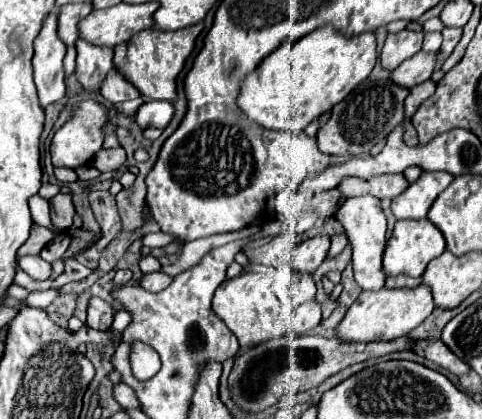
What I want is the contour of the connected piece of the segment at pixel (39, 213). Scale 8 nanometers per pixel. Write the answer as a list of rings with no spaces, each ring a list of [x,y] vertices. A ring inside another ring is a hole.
[[[38,194],[29,199],[29,207],[33,222],[40,226],[54,229],[49,214],[49,203]]]

